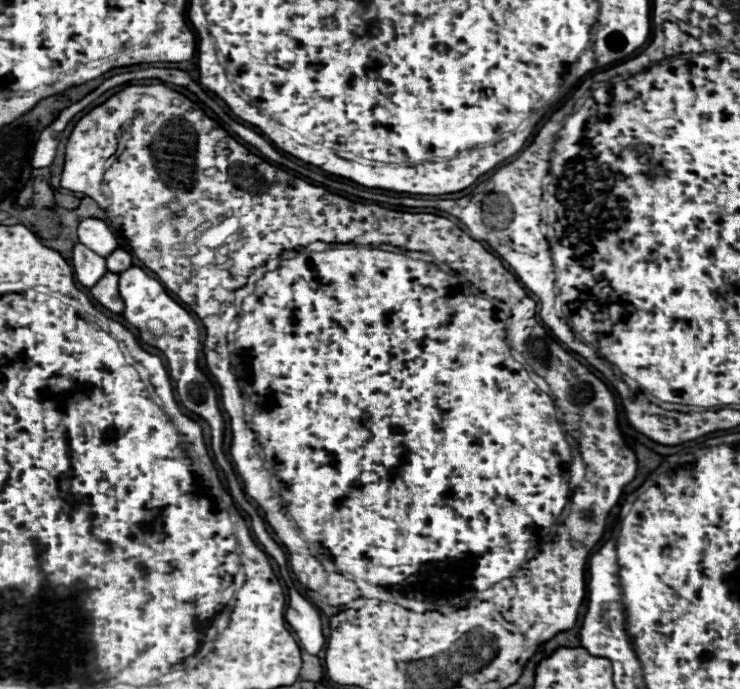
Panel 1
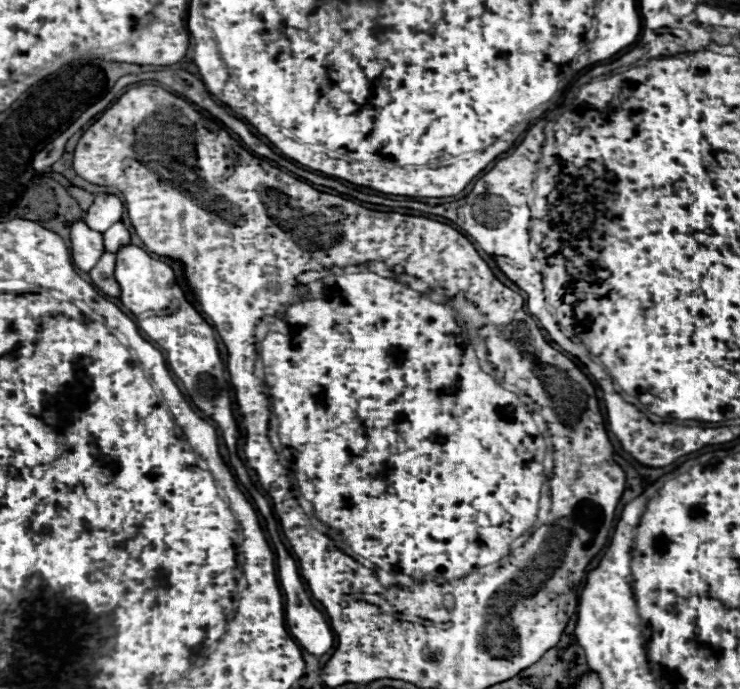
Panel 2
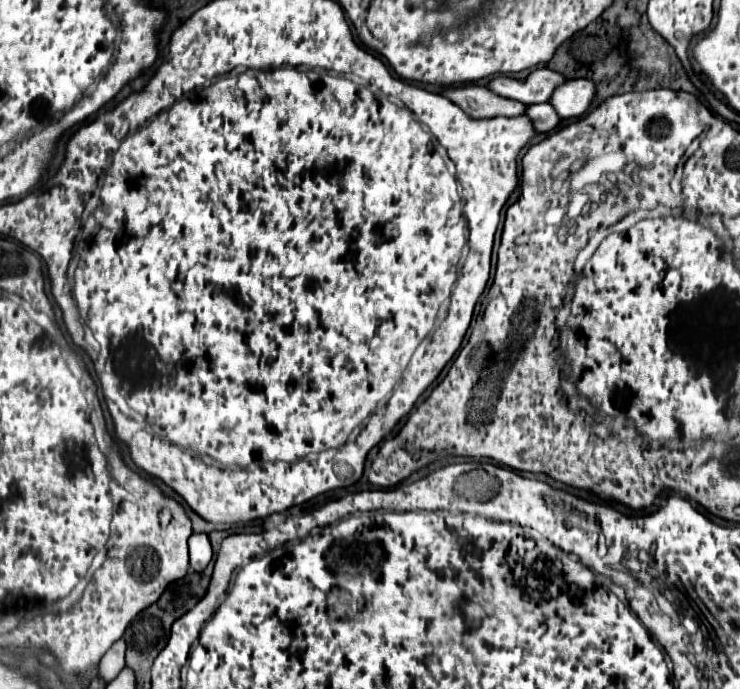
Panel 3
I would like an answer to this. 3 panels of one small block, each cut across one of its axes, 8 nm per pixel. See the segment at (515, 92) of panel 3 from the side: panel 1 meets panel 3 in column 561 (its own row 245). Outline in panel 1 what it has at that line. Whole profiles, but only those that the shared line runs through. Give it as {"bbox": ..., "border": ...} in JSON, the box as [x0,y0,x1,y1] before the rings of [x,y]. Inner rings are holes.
{"bbox":[72,244,106,288],"border":[[[76,244],[72,250],[72,270],[82,286],[92,288],[106,272],[106,260],[84,244]]]}

